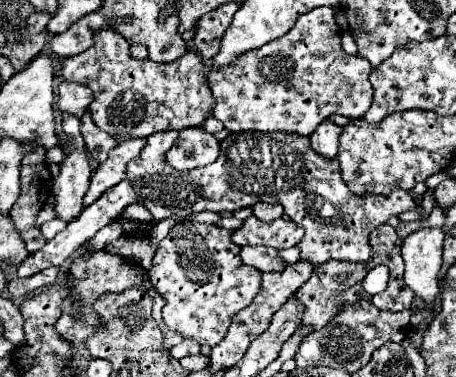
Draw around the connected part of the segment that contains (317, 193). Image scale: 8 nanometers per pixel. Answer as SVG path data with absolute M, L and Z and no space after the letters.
M175 131L151 135L143 153L127 163L129 175L115 187L107 189L95 203L85 207L83 215L49 239L43 249L31 253L17 269L17 275L31 277L51 265L63 265L81 245L85 245L101 227L109 225L109 221L123 213L131 203L145 205L157 221L187 217L199 211L239 211L243 207L253 207L257 201L281 203L291 221L305 229L305 237L297 245L301 249L301 259L311 259L315 265L329 259L367 261L371 257L367 235L383 225L389 215L399 215L417 207L415 199L403 189L395 189L391 195L351 193L341 177L339 161L317 155L311 149L309 137L297 133L231 133L221 141L219 159L193 171L177 171L165 161L165 153L171 149L173 139L177 139Z

